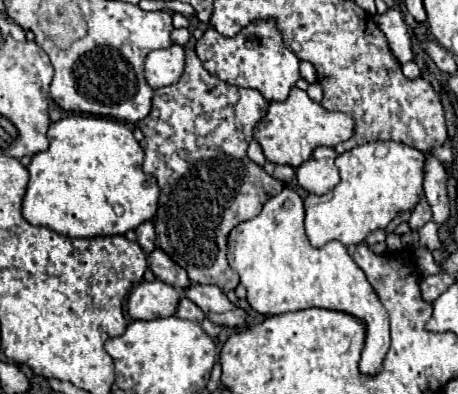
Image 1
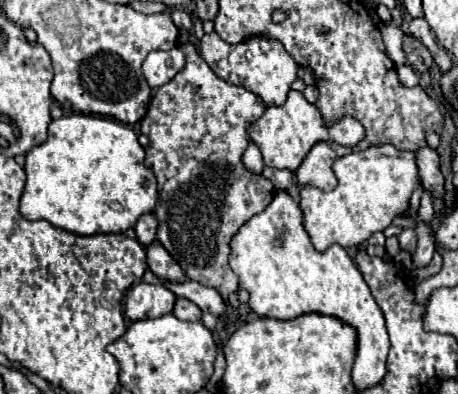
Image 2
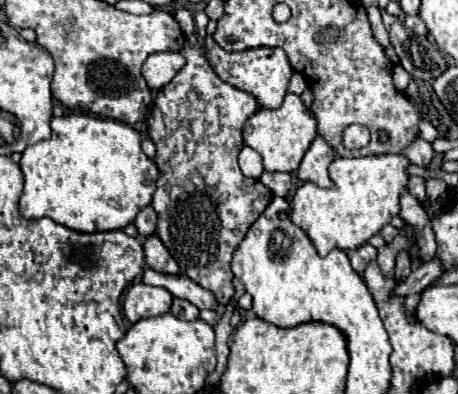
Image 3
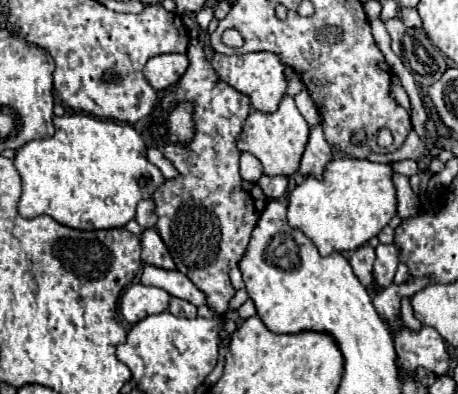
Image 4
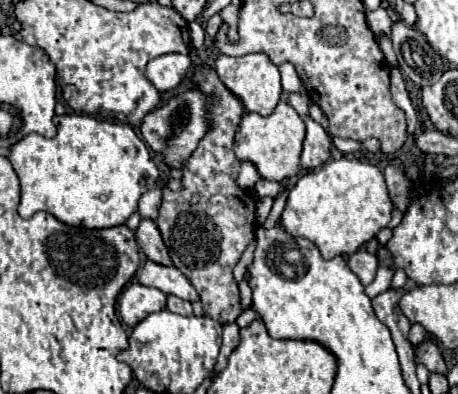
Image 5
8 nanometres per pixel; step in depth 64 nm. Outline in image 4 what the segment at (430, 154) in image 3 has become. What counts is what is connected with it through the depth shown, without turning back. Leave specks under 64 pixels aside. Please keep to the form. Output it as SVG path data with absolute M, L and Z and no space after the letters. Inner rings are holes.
M414 130L408 134L408 140L402 148L398 148L394 154L380 155L376 153L368 156L372 162L394 162L394 160L416 160L420 162L424 156L428 156L428 144L418 136Z

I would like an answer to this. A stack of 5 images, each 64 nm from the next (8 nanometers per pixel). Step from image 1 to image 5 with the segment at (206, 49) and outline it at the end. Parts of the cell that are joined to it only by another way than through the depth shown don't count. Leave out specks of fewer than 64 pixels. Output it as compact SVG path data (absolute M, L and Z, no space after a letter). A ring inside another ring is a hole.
M246 54L246 56L218 56L214 62L214 68L220 76L220 80L226 84L226 88L236 94L248 112L258 112L262 116L268 116L274 112L278 100L282 98L282 84L280 84L280 72L278 66L272 64L272 60L264 54Z

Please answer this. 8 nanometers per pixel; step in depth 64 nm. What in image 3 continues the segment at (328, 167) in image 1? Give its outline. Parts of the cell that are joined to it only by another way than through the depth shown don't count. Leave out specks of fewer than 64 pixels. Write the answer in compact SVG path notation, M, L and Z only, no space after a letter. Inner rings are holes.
M316 136L308 152L304 154L296 176L302 182L314 182L320 188L330 188L332 180L328 176L328 166L334 158L336 158L336 152L328 146L328 142L322 136Z

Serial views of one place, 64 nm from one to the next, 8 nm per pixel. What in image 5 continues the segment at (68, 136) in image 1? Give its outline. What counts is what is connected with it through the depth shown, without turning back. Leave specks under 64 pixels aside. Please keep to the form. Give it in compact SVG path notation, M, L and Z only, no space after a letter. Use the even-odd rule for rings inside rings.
M64 114L56 116L56 128L58 134L54 138L30 134L10 148L8 160L12 162L22 186L22 200L18 206L22 218L30 218L36 212L48 212L68 226L86 230L120 226L136 212L140 196L164 182L148 146L132 126L98 120L88 114Z

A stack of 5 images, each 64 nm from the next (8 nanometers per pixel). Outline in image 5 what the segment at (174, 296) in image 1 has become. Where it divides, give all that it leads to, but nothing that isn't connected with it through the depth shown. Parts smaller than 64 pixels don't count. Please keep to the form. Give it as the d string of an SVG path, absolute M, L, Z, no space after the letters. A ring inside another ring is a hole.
M132 282L122 294L118 302L118 310L122 320L128 326L136 326L152 312L160 312L166 308L166 294L158 288L148 288L138 282Z

